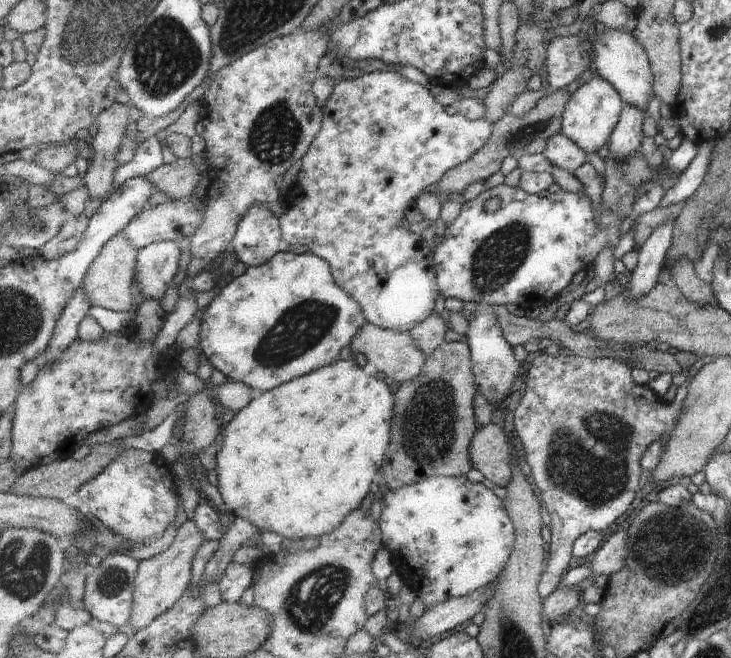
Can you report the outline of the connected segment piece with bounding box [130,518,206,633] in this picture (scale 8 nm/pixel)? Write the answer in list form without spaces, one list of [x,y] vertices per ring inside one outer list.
[[[188,518],[178,530],[173,544],[164,552],[141,561],[137,576],[137,592],[133,606],[133,617],[130,622],[134,632],[144,631],[165,612],[173,609],[185,596],[194,578],[194,558],[198,548],[206,541],[205,534],[195,519]]]

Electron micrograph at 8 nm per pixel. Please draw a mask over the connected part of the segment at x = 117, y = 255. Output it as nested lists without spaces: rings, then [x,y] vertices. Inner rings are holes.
[[[126,231],[120,232],[102,249],[101,256],[94,262],[93,268],[85,278],[87,297],[91,299],[94,307],[104,307],[121,313],[137,311],[140,305],[135,301],[133,286],[139,251]]]

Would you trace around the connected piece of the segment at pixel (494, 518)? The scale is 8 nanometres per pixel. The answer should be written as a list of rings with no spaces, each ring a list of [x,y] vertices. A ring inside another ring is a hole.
[[[436,475],[414,485],[389,490],[385,494],[380,523],[385,534],[385,546],[396,554],[398,568],[402,570],[404,566],[410,566],[416,571],[423,570],[426,576],[423,582],[408,582],[408,572],[400,574],[406,578],[406,584],[416,590],[416,596],[424,602],[426,609],[433,609],[451,598],[476,593],[500,579],[517,545],[517,526],[510,516],[506,501],[494,489],[483,483],[471,482],[466,475]]]

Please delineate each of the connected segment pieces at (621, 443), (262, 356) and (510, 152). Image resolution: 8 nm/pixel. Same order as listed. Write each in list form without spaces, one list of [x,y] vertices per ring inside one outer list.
[[[539,352],[531,358],[531,366],[527,372],[527,391],[525,396],[517,409],[515,416],[515,435],[520,440],[521,448],[526,450],[527,462],[529,463],[531,479],[536,482],[543,494],[545,507],[550,511],[551,515],[551,541],[549,545],[550,557],[548,561],[548,570],[544,573],[543,581],[541,584],[541,593],[544,599],[554,594],[564,580],[564,574],[570,570],[576,563],[575,545],[577,540],[588,534],[590,531],[598,531],[606,533],[612,530],[616,525],[616,520],[621,520],[622,516],[630,510],[630,506],[634,504],[634,500],[638,498],[638,491],[640,490],[640,482],[642,482],[642,456],[646,454],[646,450],[654,444],[654,440],[660,438],[660,432],[670,432],[676,430],[677,418],[679,415],[679,408],[681,402],[686,395],[687,387],[685,384],[677,388],[677,395],[675,396],[672,404],[662,402],[659,396],[656,396],[654,389],[650,385],[638,384],[632,378],[633,367],[625,361],[621,361],[616,357],[586,357],[578,355],[578,352],[570,356],[558,355],[557,357],[550,356],[550,354]]]
[[[280,252],[266,264],[260,265],[259,267],[249,267],[243,275],[235,278],[216,296],[206,308],[205,316],[202,319],[201,346],[212,365],[222,371],[229,380],[242,381],[261,393],[277,389],[283,384],[292,382],[297,378],[338,362],[342,350],[344,350],[346,346],[351,346],[351,342],[356,338],[357,334],[361,332],[362,328],[364,328],[366,321],[368,321],[368,319],[366,318],[362,305],[345,288],[342,288],[337,283],[333,275],[333,268],[325,258],[319,257],[312,252],[304,254]]]
[[[559,89],[554,93],[546,95],[540,104],[527,114],[524,118],[516,116],[514,113],[508,113],[500,122],[494,125],[494,134],[490,142],[486,144],[480,152],[477,152],[468,162],[449,170],[446,176],[438,184],[438,194],[445,200],[448,194],[454,192],[463,194],[468,186],[474,182],[486,181],[493,174],[502,170],[502,164],[508,156],[519,157],[524,153],[525,146],[531,142],[542,138],[549,140],[563,132],[563,122],[565,121],[565,112],[569,102],[574,96],[573,92],[565,89]]]

